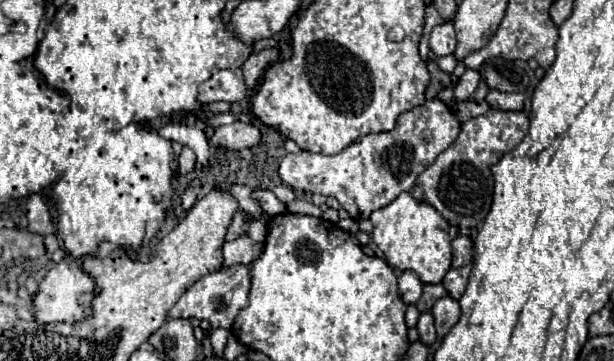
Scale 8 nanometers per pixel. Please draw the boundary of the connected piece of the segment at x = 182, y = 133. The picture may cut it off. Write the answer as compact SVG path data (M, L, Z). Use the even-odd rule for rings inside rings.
M166 124L166 126L158 128L156 134L164 136L166 140L172 140L172 142L178 142L182 146L188 146L196 154L196 164L204 172L210 170L212 158L210 158L210 148L208 148L208 140L206 140L206 134L204 134L202 124L196 124L196 126L188 126L188 124Z

